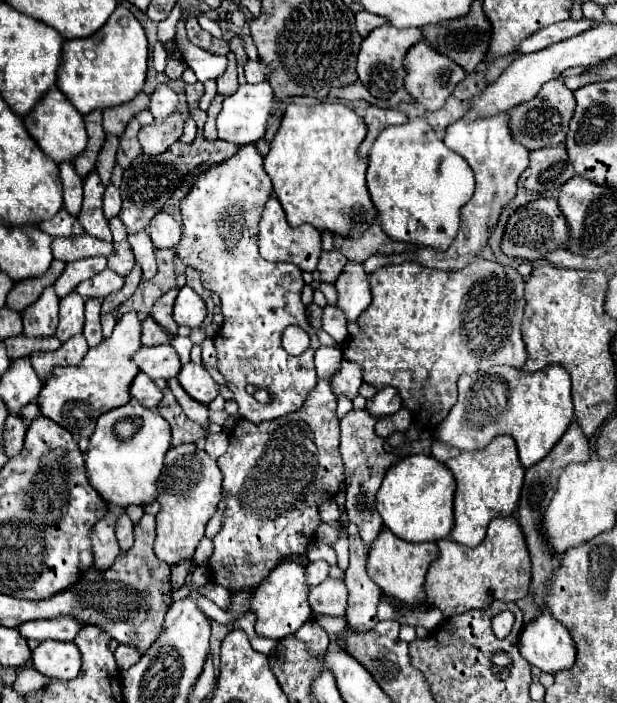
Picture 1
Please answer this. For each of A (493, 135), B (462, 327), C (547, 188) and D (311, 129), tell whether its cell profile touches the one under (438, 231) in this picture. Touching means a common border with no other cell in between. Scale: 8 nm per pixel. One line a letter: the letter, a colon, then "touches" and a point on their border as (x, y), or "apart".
A: touches (465, 204)
B: apart
C: apart
D: touches (368, 191)

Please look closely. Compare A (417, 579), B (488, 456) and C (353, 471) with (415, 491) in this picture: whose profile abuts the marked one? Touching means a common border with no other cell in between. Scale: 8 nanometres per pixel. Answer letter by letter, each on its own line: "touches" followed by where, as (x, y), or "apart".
A: touches (405, 539)
B: touches (453, 496)
C: touches (379, 488)

